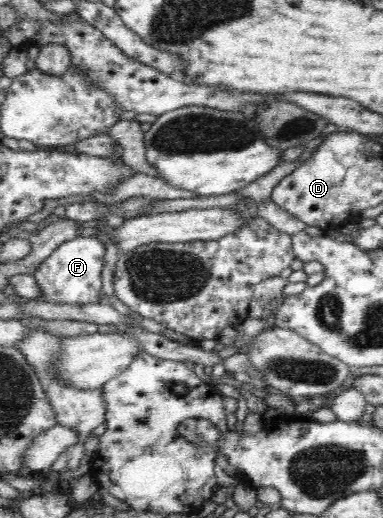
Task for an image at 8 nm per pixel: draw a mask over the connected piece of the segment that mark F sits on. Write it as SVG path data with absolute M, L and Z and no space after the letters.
M76 237L61 244L46 260L43 260L35 270L33 277L41 295L35 299L38 302L52 302L54 304L86 304L104 302L98 299L98 295L102 294L102 267L104 266L104 253L106 247L97 237Z

